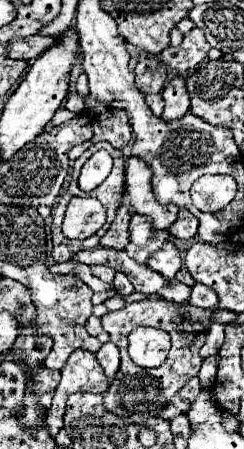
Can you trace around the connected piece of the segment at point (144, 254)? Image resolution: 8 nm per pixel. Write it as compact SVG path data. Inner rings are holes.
M132 213L130 219L130 243L126 247L126 253L136 259L138 263L146 263L152 253L162 247L164 241L168 241L170 235L168 231L156 231L152 225L152 219Z

